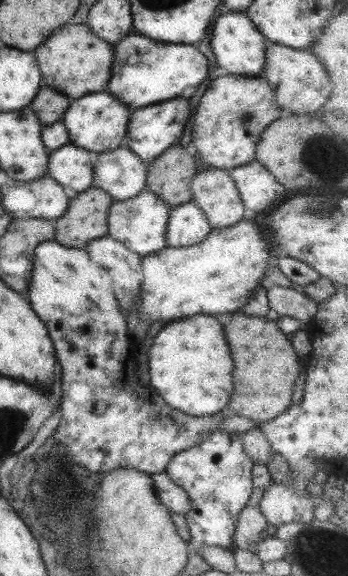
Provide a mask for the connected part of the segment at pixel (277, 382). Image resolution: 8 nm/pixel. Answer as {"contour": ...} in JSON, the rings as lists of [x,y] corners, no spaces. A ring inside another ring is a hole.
{"contour":[[[231,315],[223,333],[233,359],[233,395],[225,412],[257,423],[273,419],[290,405],[291,387],[297,377],[297,357],[291,342],[273,321],[245,315]]]}

